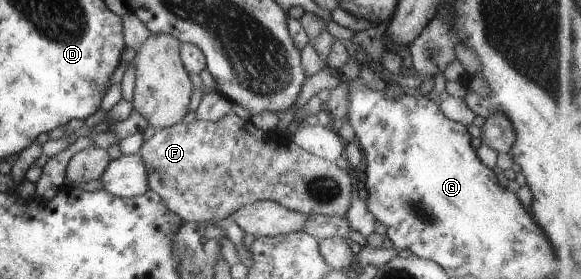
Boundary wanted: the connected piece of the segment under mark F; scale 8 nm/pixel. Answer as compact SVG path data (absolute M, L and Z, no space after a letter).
M233 112L215 122L196 119L189 125L177 123L157 129L152 138L141 145L138 153L148 170L148 187L162 198L182 223L227 219L242 206L257 201L273 201L308 216L343 216L351 204L349 171L303 150L291 138L283 139L276 132L262 131L250 119L245 120Z

